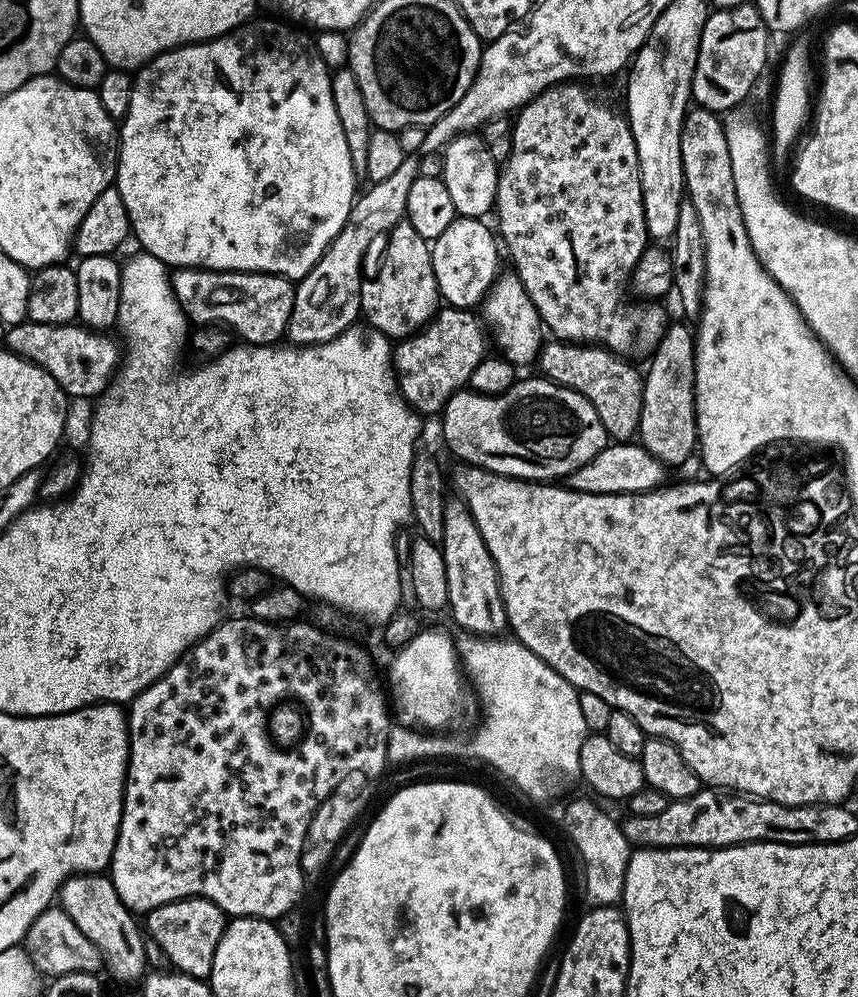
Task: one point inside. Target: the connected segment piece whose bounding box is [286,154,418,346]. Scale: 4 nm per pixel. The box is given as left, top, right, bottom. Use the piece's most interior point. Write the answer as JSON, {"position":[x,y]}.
{"position":[327,301]}

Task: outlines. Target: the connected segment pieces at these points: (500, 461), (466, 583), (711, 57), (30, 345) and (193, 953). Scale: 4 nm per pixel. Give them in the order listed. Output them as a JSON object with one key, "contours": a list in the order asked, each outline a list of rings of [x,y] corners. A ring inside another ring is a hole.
{"contours":[[[[543,378],[535,379],[536,380],[517,379],[511,388],[506,389],[505,392],[497,396],[487,396],[481,392],[461,390],[455,392],[455,394],[445,402],[442,409],[442,417],[444,416],[444,440],[448,443],[449,450],[457,456],[455,458],[457,461],[478,468],[485,468],[488,472],[496,472],[500,476],[511,476],[525,482],[556,482],[559,481],[559,476],[560,479],[567,478],[574,470],[578,470],[578,466],[590,462],[590,458],[594,458],[594,454],[598,454],[598,450],[602,450],[605,444],[609,443],[606,430],[602,426],[602,418],[598,418],[594,406],[590,406],[590,402],[586,402],[586,398],[582,398],[582,394],[578,394],[572,388],[563,388],[562,385],[555,384],[553,380]]],[[[459,498],[444,502],[444,529],[439,543],[444,549],[446,586],[448,587],[447,611],[452,612],[456,624],[468,634],[477,636],[501,635],[508,628],[508,615],[502,602],[500,580],[496,577],[496,564],[486,550],[486,542],[474,522],[468,505]]],[[[746,2],[737,8],[721,8],[709,15],[704,23],[702,38],[698,46],[698,62],[692,79],[692,100],[697,107],[702,107],[710,112],[724,114],[735,109],[755,86],[756,79],[764,72],[768,64],[768,36],[770,29],[764,25],[755,3]]],[[[79,322],[70,324],[14,324],[7,329],[7,351],[46,370],[58,382],[69,398],[92,396],[96,398],[112,382],[122,360],[122,348],[100,330],[85,328]]],[[[199,898],[175,900],[147,913],[146,920],[146,932],[151,943],[153,940],[156,943],[153,945],[166,954],[175,971],[185,972],[195,980],[207,981],[211,977],[214,950],[222,938],[226,923],[226,913],[220,907]]]]}

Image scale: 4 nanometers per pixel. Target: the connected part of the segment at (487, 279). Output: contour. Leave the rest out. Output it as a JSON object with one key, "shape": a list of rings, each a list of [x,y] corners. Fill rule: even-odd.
{"shape":[[[457,215],[456,220],[450,222],[450,226],[446,226],[446,230],[442,230],[436,240],[431,241],[432,269],[445,305],[465,310],[475,309],[501,271],[502,252],[497,237],[493,229],[488,229],[484,223],[483,219],[475,216]]]}

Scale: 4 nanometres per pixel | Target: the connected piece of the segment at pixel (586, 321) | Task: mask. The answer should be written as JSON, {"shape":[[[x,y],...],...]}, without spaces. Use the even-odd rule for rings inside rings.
{"shape":[[[561,82],[558,84],[553,84],[551,88],[548,88],[544,92],[540,92],[536,95],[531,102],[525,104],[523,108],[519,109],[515,113],[514,123],[512,127],[512,145],[510,146],[509,154],[502,161],[502,167],[499,169],[498,175],[496,177],[496,202],[494,205],[494,217],[496,216],[495,227],[498,229],[499,239],[502,241],[503,247],[506,249],[506,256],[512,259],[511,267],[514,269],[517,276],[519,276],[522,286],[526,290],[526,294],[530,294],[530,298],[534,302],[536,307],[536,313],[540,315],[543,327],[548,328],[552,331],[551,335],[557,340],[571,340],[573,342],[583,342],[585,344],[598,344],[605,348],[609,348],[614,353],[617,354],[629,354],[628,352],[644,352],[644,354],[650,354],[655,350],[656,343],[662,338],[666,325],[669,323],[670,317],[664,313],[663,303],[660,302],[636,302],[640,304],[627,304],[624,301],[624,288],[626,292],[626,285],[629,283],[630,277],[632,275],[632,269],[635,268],[638,258],[644,253],[646,243],[649,241],[649,234],[644,226],[644,211],[642,210],[642,186],[640,185],[640,171],[638,170],[638,150],[634,146],[634,138],[632,137],[632,132],[628,128],[628,117],[623,111],[615,112],[608,104],[603,104],[596,96],[591,96],[586,89],[583,88],[583,83],[580,82]]]}

